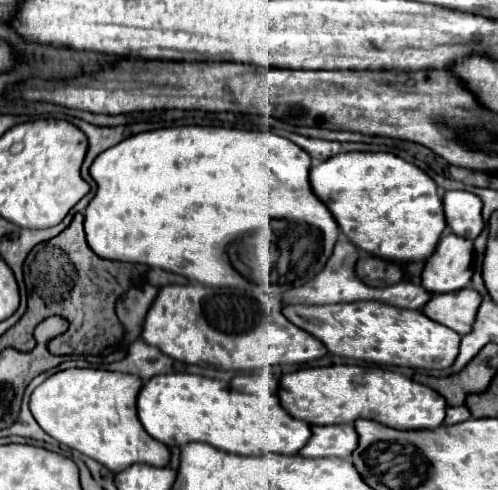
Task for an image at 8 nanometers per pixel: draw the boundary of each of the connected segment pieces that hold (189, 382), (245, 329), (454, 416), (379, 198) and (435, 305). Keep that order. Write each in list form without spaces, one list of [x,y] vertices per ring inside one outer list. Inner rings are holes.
[[[190,373],[156,375],[144,381],[136,397],[136,411],[146,433],[168,447],[182,447],[192,441],[202,441],[220,451],[236,455],[266,455],[266,453],[296,455],[312,435],[308,423],[294,419],[280,407],[278,397],[266,397],[266,401],[260,401],[256,395],[246,395],[230,389],[224,381]]]
[[[200,283],[166,285],[160,289],[156,301],[152,303],[146,315],[142,327],[142,339],[152,347],[158,347],[162,353],[166,353],[176,361],[194,363],[194,365],[208,363],[228,371],[250,371],[272,365],[284,365],[284,363],[306,363],[328,353],[326,347],[316,337],[298,329],[286,317],[282,317],[280,307],[276,307],[276,303],[272,305],[270,311],[270,299],[272,299],[270,295],[258,297],[258,293],[250,289],[216,289]]]
[[[458,405],[458,407],[448,407],[446,409],[446,419],[444,419],[444,425],[456,425],[456,423],[462,423],[466,419],[470,419],[470,411],[466,405]]]
[[[340,153],[310,169],[316,197],[330,209],[340,231],[362,251],[384,259],[428,259],[446,227],[436,183],[416,165],[392,153]]]
[[[464,287],[452,293],[434,295],[424,307],[424,315],[436,323],[442,323],[454,329],[460,335],[470,333],[476,319],[476,311],[482,303],[482,297],[472,287]]]

